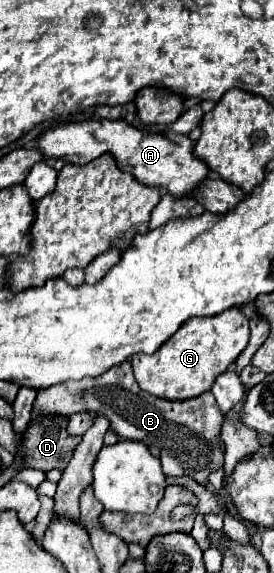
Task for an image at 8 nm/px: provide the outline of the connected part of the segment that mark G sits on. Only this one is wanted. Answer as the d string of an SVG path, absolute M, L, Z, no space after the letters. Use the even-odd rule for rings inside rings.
M230 308L212 318L190 318L180 330L154 354L132 356L134 376L144 392L166 400L188 400L208 392L214 380L236 362L248 344L248 316L240 308Z

